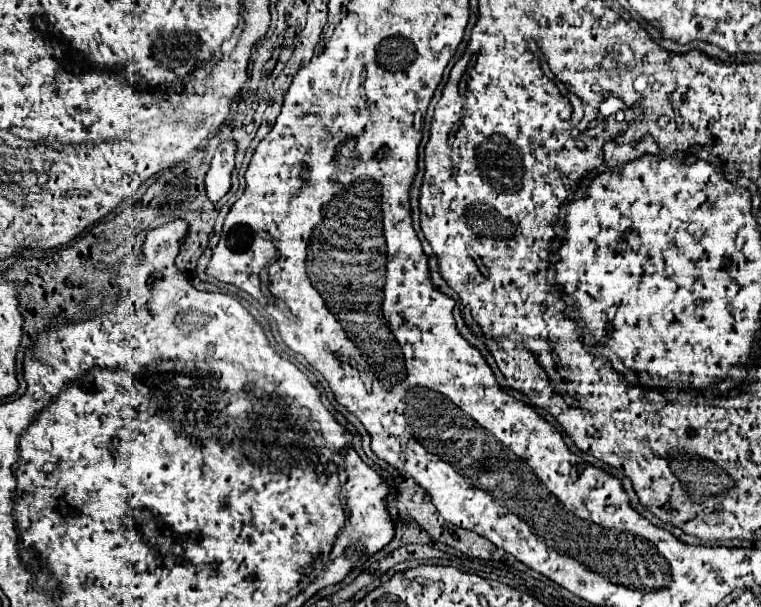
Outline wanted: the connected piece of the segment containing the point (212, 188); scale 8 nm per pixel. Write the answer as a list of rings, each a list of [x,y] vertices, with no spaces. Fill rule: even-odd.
[[[224,140],[212,158],[212,166],[206,174],[206,192],[212,202],[218,202],[230,190],[230,174],[234,170],[236,142]]]

